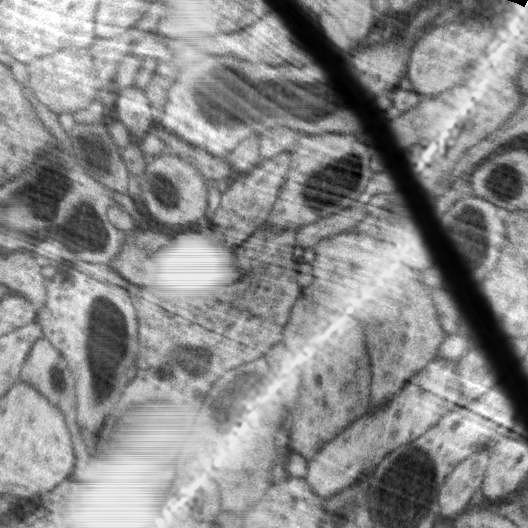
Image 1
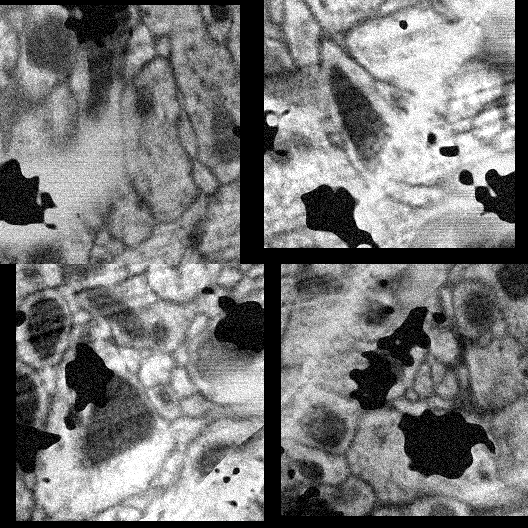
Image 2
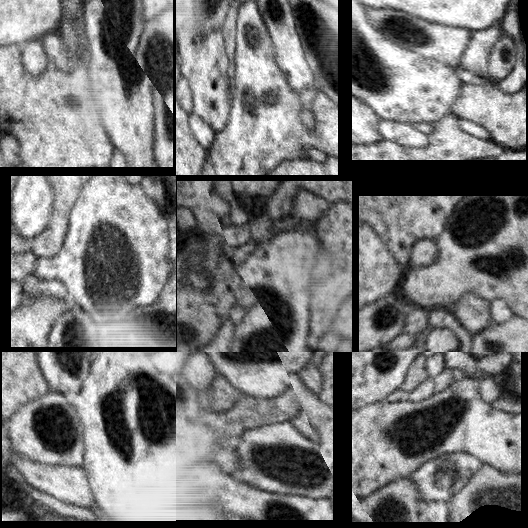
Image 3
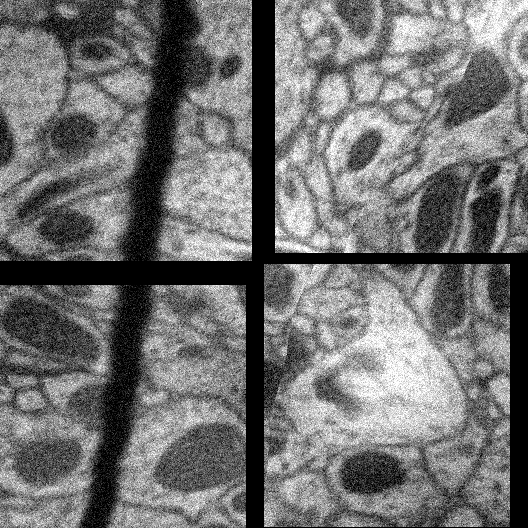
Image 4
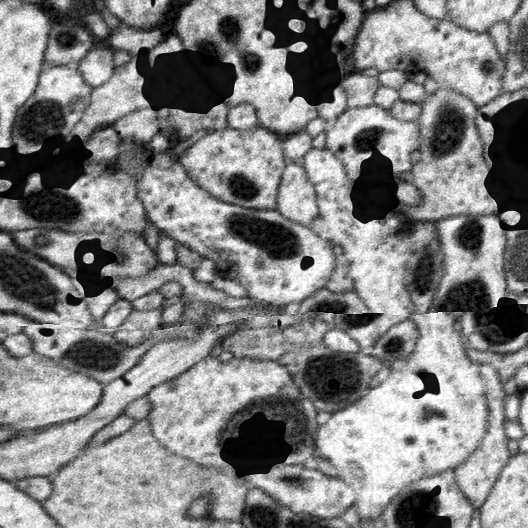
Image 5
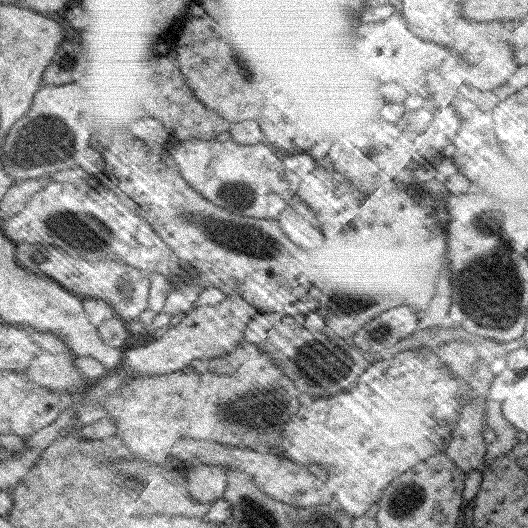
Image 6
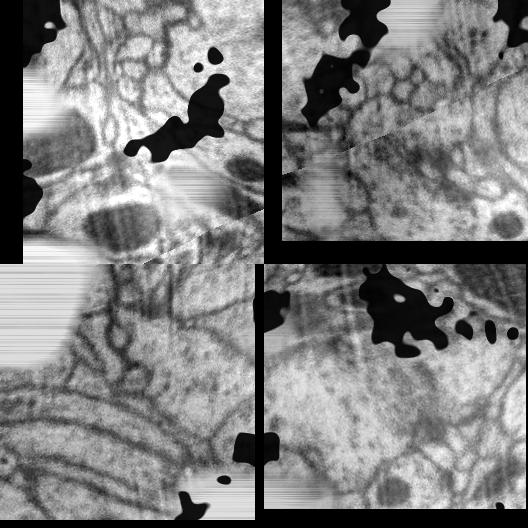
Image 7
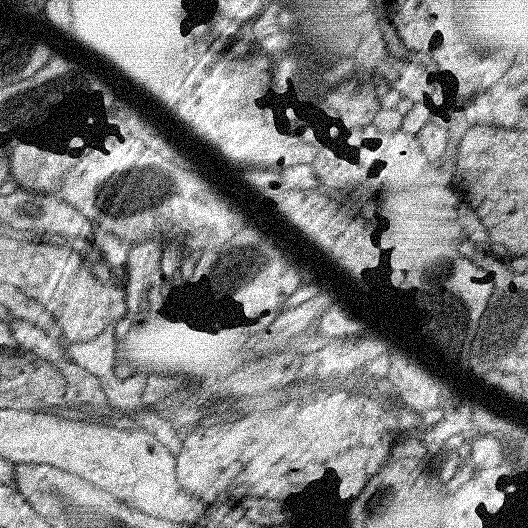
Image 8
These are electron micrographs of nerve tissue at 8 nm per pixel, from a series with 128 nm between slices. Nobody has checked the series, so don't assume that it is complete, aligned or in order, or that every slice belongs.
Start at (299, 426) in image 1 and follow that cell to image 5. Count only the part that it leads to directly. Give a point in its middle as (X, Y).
(79, 348)

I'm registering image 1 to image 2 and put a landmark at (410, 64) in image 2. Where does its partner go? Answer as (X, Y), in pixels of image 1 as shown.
(28, 438)

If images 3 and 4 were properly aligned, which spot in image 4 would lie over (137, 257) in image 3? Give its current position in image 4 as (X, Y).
(200, 438)

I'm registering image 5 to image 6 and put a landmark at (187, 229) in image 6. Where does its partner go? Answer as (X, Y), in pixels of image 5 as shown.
(180, 215)

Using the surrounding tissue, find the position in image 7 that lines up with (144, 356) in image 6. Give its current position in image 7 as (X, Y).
(162, 308)

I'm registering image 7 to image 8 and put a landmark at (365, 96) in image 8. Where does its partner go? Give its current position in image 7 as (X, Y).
(383, 67)

